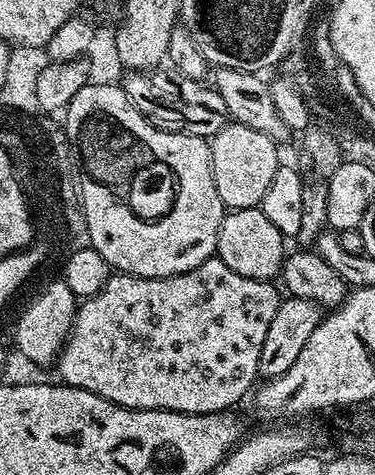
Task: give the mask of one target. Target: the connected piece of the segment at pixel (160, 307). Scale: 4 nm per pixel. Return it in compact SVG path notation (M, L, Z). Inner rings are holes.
M219 258L203 261L195 269L187 273L172 275L166 279L144 279L138 275L126 275L124 273L110 274L104 289L90 299L84 300L77 308L77 314L73 318L73 328L69 330L69 337L61 348L55 368L59 374L60 382L67 387L82 387L99 397L107 397L107 401L115 401L115 405L129 407L132 411L178 411L179 413L191 413L192 415L206 415L216 411L227 411L236 408L236 403L248 396L254 390L259 376L259 352L263 349L263 337L267 337L267 328L271 326L277 312L277 306L282 301L282 296L277 295L272 282L263 279L248 279L239 277L235 269L227 269Z

